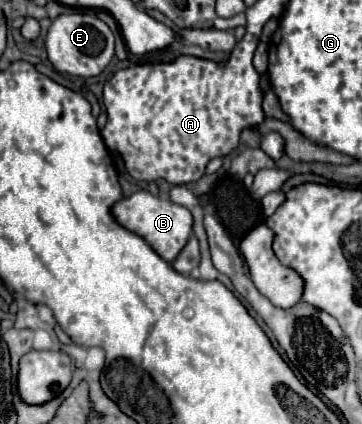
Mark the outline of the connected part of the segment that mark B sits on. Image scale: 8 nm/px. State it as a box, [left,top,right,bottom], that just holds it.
[113,190,193,262]

